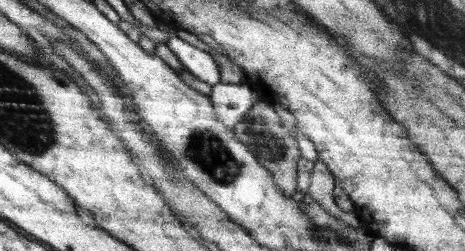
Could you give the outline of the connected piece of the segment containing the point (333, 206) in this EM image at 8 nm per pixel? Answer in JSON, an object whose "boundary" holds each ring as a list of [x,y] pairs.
{"boundary":[[[318,157],[311,173],[310,185],[307,189],[307,193],[309,193],[312,201],[316,201],[318,205],[321,205],[336,219],[341,220],[350,226],[354,225],[355,228],[360,227],[356,214],[353,211],[342,211],[338,207],[333,194],[334,186],[334,176],[329,172],[329,169],[325,166],[325,163],[320,161]]]}

